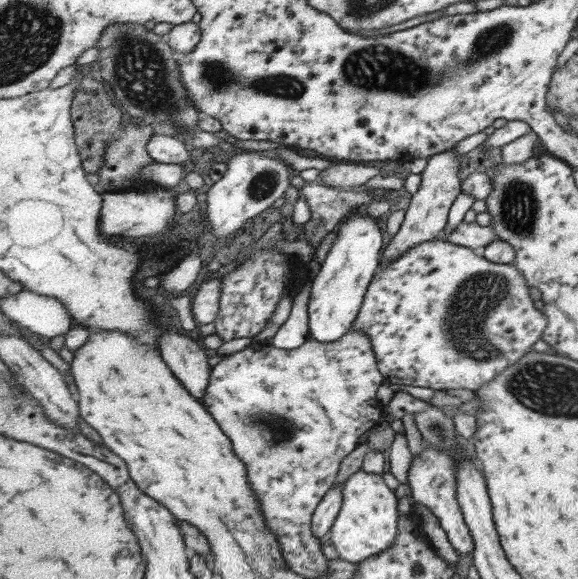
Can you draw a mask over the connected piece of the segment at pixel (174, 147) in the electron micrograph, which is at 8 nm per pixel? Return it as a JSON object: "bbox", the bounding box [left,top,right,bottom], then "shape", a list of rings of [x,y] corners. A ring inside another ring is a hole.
{"bbox":[148,134,192,165],"shape":[[[156,134],[150,140],[148,151],[158,163],[183,165],[192,157],[191,148],[176,136]]]}

